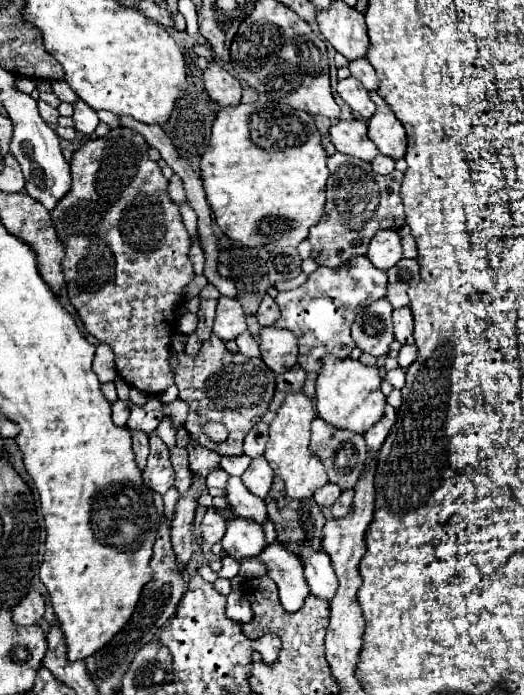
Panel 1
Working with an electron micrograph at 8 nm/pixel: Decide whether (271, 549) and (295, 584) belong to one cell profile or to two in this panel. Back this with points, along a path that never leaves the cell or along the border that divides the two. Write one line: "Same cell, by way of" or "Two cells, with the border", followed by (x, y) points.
Same cell, by way of (295, 579)

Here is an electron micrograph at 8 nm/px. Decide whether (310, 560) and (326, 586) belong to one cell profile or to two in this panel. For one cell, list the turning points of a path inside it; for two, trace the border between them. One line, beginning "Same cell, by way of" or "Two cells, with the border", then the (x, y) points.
Same cell, by way of (321, 568)

